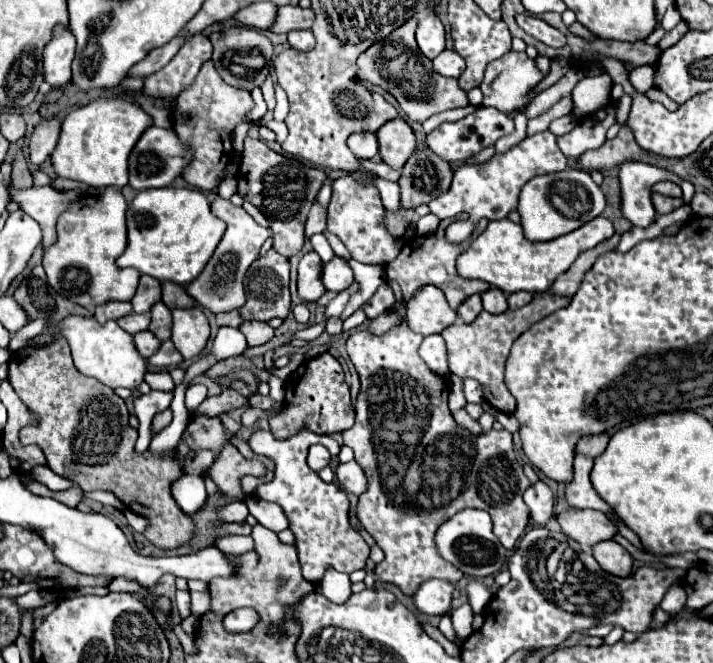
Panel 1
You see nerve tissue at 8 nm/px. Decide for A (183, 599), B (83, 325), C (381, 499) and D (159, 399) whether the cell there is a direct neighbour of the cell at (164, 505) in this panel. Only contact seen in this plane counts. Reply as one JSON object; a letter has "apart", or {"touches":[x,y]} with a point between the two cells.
{"A":"apart","B":{"touches":[77,368]},"C":"apart","D":{"touches":[135,443]}}

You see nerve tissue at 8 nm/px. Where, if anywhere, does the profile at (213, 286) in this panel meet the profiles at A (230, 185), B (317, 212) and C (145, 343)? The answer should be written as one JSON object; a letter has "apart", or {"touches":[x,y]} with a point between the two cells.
{"A":{"touches":[221,196]},"B":"apart","C":"apart"}

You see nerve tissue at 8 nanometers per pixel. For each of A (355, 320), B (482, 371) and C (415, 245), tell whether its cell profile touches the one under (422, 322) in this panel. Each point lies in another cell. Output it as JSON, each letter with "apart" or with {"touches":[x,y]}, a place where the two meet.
{"A":"apart","B":{"touches":[448,325]},"C":{"touches":[439,289]}}

